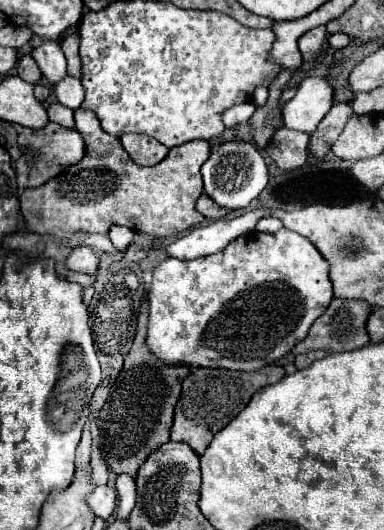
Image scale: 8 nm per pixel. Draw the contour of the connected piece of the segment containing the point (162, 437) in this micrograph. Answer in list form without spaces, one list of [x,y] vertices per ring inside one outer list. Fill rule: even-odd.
[[[146,302],[138,314],[138,326],[132,340],[132,348],[124,358],[124,366],[112,384],[108,400],[104,402],[96,426],[102,434],[100,452],[110,472],[128,474],[136,478],[138,468],[146,458],[170,440],[170,426],[174,416],[174,406],[180,396],[180,384],[188,376],[188,366],[164,366],[146,346],[146,322],[148,308]]]

